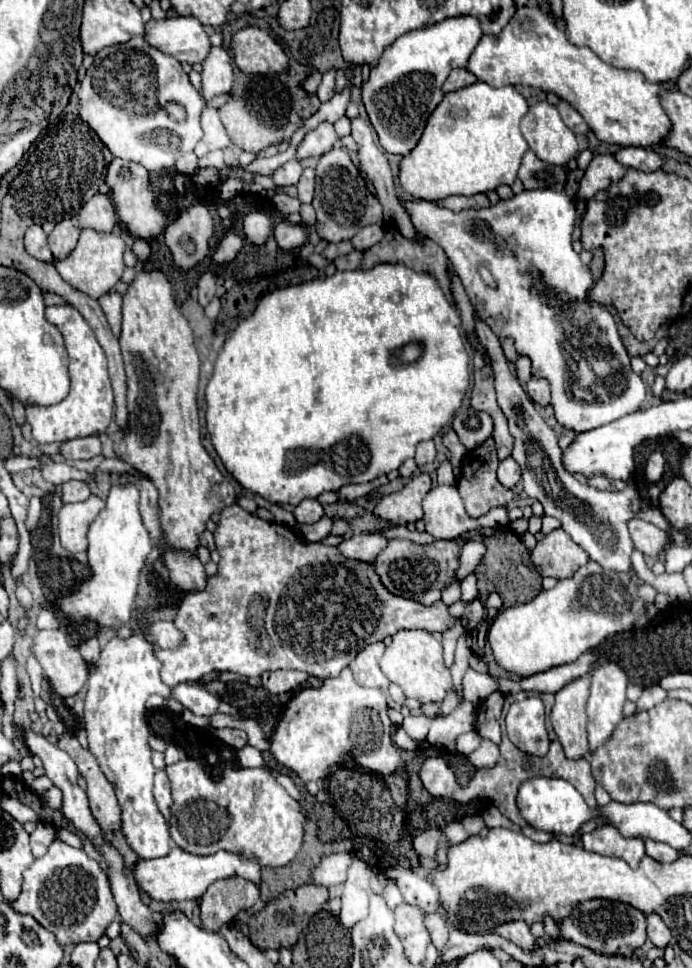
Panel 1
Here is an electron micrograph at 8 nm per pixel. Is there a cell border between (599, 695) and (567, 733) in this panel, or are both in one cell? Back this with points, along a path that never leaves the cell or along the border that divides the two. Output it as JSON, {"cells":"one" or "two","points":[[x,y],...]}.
{"cells":"two","points":[[591,673],[589,698],[587,701],[587,717],[589,718],[589,724],[587,727],[587,737],[591,751]]}

